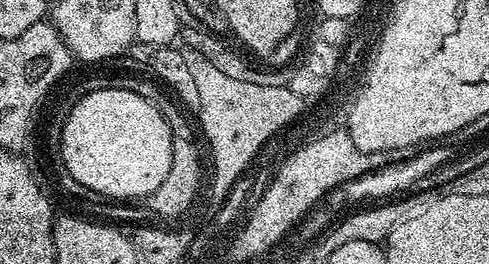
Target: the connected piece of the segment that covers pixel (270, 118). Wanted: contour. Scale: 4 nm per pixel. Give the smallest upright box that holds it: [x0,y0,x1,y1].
[181,47,305,176]

